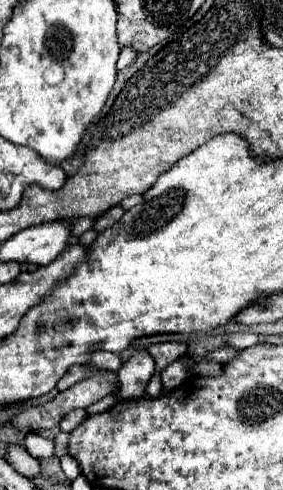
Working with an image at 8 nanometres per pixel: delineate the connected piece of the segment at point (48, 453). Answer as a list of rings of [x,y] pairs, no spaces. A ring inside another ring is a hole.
[[[28,434],[26,436],[26,448],[32,456],[36,456],[38,460],[42,458],[52,458],[54,456],[54,446],[50,440],[38,436],[38,434]]]

